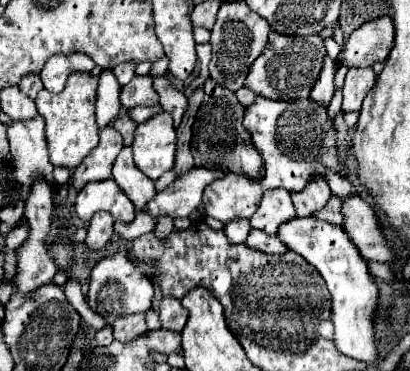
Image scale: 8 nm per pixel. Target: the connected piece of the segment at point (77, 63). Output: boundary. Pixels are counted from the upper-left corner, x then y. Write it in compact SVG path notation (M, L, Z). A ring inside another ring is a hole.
M70 53L70 55L56 55L50 57L40 71L40 79L44 83L44 89L52 93L60 93L64 89L64 83L70 73L74 71L90 71L94 67L94 61L88 55L82 53Z

